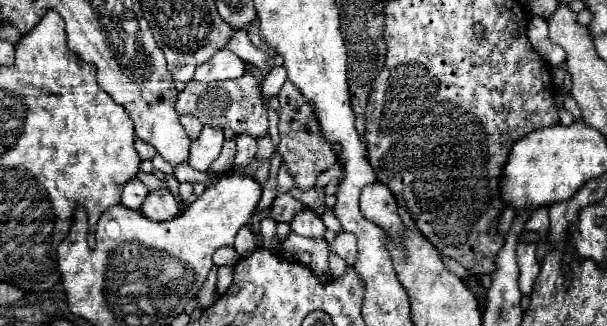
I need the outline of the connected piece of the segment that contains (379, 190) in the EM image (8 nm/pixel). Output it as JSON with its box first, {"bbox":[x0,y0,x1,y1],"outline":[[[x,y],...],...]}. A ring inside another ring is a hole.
{"bbox":[360,182,404,234],"outline":[[[374,182],[374,184],[362,188],[360,210],[370,222],[374,222],[376,226],[380,226],[392,234],[398,234],[404,228],[400,216],[396,214],[396,200],[394,200],[392,192],[380,182]]]}

